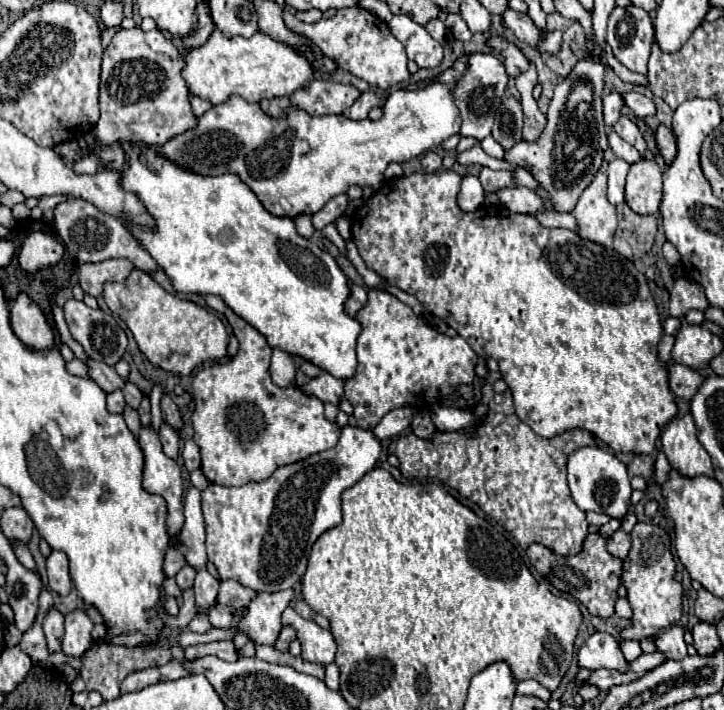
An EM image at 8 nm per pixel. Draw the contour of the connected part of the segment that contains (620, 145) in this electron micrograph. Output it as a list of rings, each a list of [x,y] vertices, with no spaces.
[[[615,131],[609,133],[609,145],[611,145],[613,153],[615,153],[619,159],[627,161],[627,163],[635,163],[635,161],[641,159],[641,155],[637,153],[637,149],[635,149],[633,145],[629,145],[627,141],[623,141],[621,137],[617,137]]]

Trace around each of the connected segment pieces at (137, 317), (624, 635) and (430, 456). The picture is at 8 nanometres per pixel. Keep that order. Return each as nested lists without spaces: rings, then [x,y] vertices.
[[[133,269],[123,283],[105,283],[103,299],[127,323],[141,353],[163,371],[189,375],[195,365],[227,355],[229,337],[223,321],[211,310],[167,293],[145,271]]]
[[[637,523],[631,531],[633,547],[623,563],[621,581],[627,589],[627,599],[633,611],[631,625],[619,631],[619,641],[643,641],[659,635],[663,629],[673,627],[681,619],[681,599],[683,587],[673,579],[675,559],[671,553],[669,535],[653,523]]]
[[[491,385],[483,387],[483,399],[489,401],[489,415],[487,419],[477,427],[477,437],[467,437],[465,433],[435,433],[433,439],[425,441],[417,435],[409,433],[407,437],[401,437],[391,443],[389,451],[395,453],[401,461],[401,473],[407,479],[419,477],[435,477],[441,483],[457,489],[463,497],[477,503],[489,517],[493,517],[499,525],[503,525],[511,535],[519,541],[523,549],[527,549],[531,543],[541,543],[547,549],[559,553],[559,555],[577,555],[583,549],[583,541],[589,535],[589,521],[585,511],[581,511],[569,493],[567,477],[565,477],[565,463],[567,453],[573,449],[595,445],[593,435],[585,429],[571,429],[561,435],[555,435],[551,439],[541,437],[533,433],[529,425],[519,421],[513,409],[513,395],[507,389],[505,393],[493,393]]]

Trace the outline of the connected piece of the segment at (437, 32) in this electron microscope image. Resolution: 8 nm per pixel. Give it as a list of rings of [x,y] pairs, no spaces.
[[[431,19],[425,29],[429,31],[429,35],[435,39],[435,41],[443,41],[443,35],[445,35],[445,25],[441,19]]]

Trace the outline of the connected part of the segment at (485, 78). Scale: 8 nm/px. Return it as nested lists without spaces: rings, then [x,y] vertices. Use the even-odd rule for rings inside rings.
[[[473,53],[467,61],[467,71],[461,79],[457,79],[457,85],[453,87],[453,99],[461,113],[461,137],[473,137],[477,141],[483,141],[493,127],[493,115],[495,109],[501,103],[503,91],[507,87],[507,73],[503,63],[495,55],[487,53]]]

